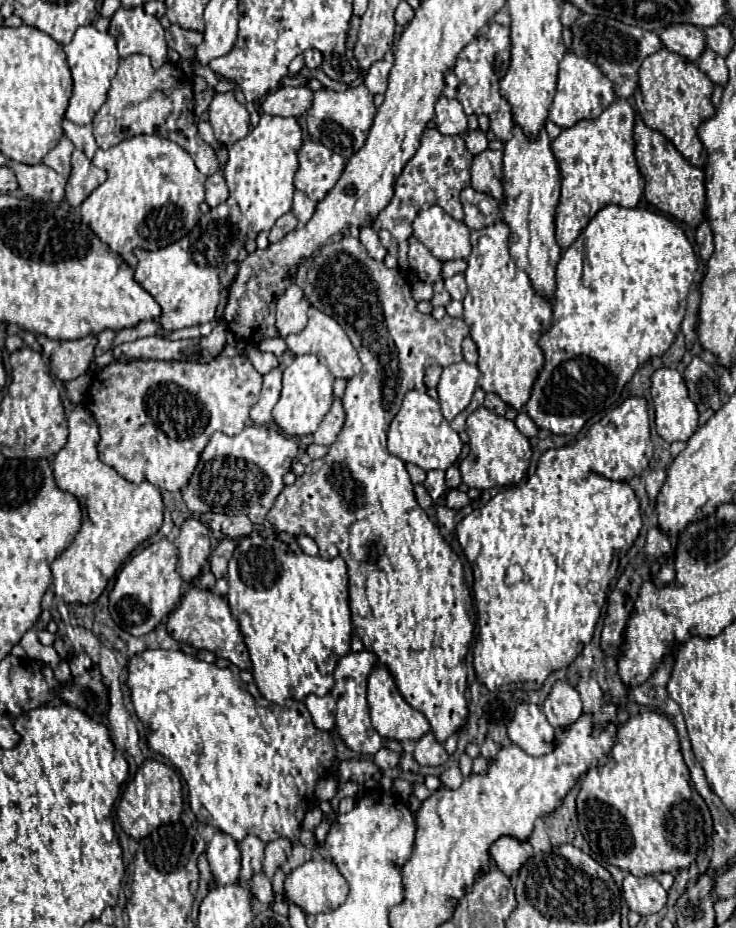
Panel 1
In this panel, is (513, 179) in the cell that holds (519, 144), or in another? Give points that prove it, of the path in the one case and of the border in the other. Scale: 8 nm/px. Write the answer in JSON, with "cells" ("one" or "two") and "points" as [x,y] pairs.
{"cells":"one","points":[[524,149]]}

